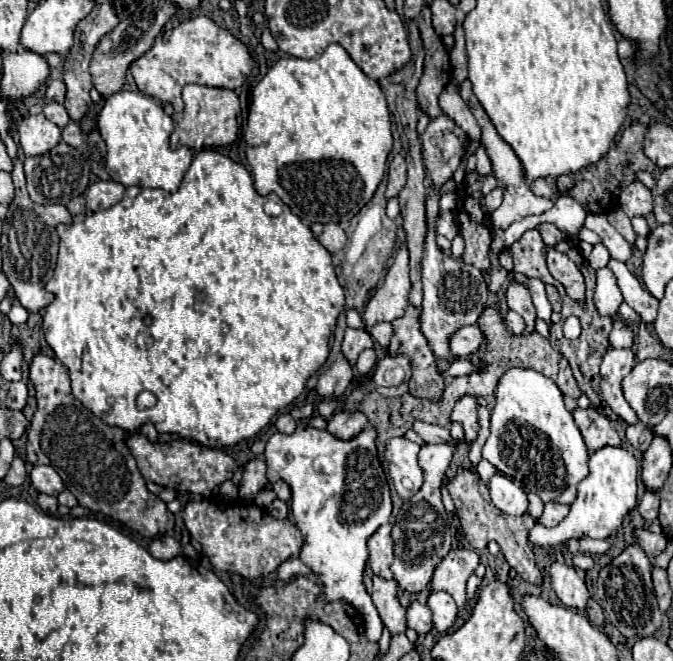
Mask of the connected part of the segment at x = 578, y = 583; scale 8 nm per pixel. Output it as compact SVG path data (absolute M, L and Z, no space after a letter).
M554 562L550 568L550 578L552 578L552 588L560 602L568 608L576 608L578 612L584 612L586 602L590 600L590 592L584 584L584 580L576 574L574 568Z

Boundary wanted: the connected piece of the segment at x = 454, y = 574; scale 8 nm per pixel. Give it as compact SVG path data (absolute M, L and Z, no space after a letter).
M452 548L448 556L436 566L430 582L432 590L448 592L462 608L466 604L466 580L480 564L480 556L468 548Z

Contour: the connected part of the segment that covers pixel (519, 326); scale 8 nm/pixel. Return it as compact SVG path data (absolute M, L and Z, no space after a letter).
M508 310L508 314L506 314L506 326L508 326L516 336L522 336L522 334L524 334L524 328L526 328L526 322L522 320L520 314Z

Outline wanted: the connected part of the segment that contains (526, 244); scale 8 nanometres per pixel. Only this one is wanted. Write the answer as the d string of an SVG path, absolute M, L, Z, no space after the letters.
M538 230L524 232L522 238L512 246L512 252L514 252L514 272L520 272L528 278L538 278L544 284L552 284L564 296L564 288L552 278L552 274L546 268L548 248Z

